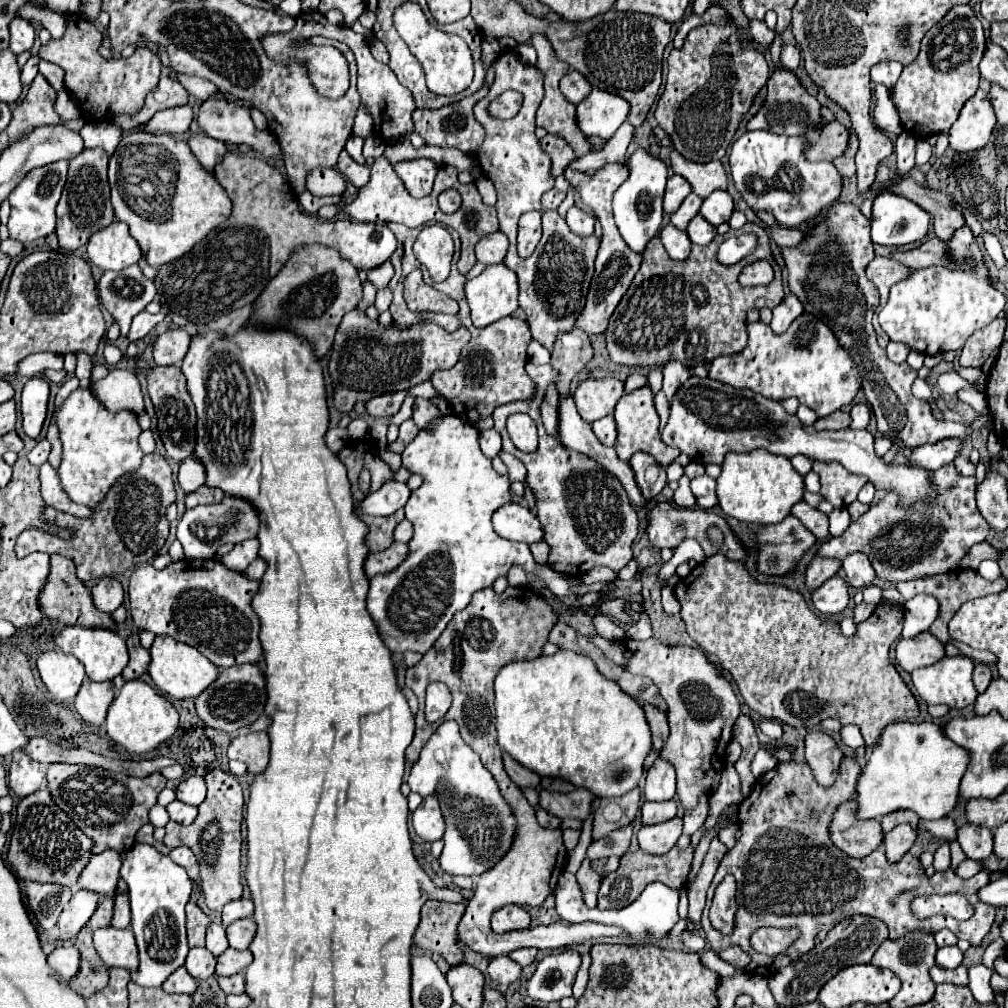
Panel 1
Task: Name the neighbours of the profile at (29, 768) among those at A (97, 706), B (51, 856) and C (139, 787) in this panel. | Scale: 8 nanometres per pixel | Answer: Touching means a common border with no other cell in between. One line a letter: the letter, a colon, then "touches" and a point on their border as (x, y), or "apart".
A: apart
B: touches (30, 794)
C: touches (45, 771)

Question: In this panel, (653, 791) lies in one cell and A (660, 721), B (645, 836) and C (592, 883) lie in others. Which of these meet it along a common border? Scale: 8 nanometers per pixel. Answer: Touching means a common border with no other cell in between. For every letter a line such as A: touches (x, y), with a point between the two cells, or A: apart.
A: touches (653, 764)
B: apart
C: apart

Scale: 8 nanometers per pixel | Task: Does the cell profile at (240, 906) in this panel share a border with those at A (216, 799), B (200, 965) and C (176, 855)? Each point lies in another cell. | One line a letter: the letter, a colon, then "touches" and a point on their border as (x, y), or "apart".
A: touches (231, 901)
B: apart
C: apart

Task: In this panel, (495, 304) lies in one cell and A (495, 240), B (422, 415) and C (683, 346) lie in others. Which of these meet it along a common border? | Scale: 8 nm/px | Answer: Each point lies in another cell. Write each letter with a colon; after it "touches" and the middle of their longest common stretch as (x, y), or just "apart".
A: touches (495, 263)
B: apart
C: apart

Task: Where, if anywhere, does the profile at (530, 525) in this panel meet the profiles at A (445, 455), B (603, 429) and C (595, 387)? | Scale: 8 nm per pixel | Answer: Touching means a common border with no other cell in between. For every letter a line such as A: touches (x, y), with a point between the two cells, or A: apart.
A: touches (498, 532)
B: apart
C: apart

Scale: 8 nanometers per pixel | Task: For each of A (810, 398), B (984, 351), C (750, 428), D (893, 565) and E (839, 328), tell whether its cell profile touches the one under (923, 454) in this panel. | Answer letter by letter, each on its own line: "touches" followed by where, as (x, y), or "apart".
A: apart
B: apart
C: touches (920, 466)
D: touches (943, 465)
E: touches (940, 440)

